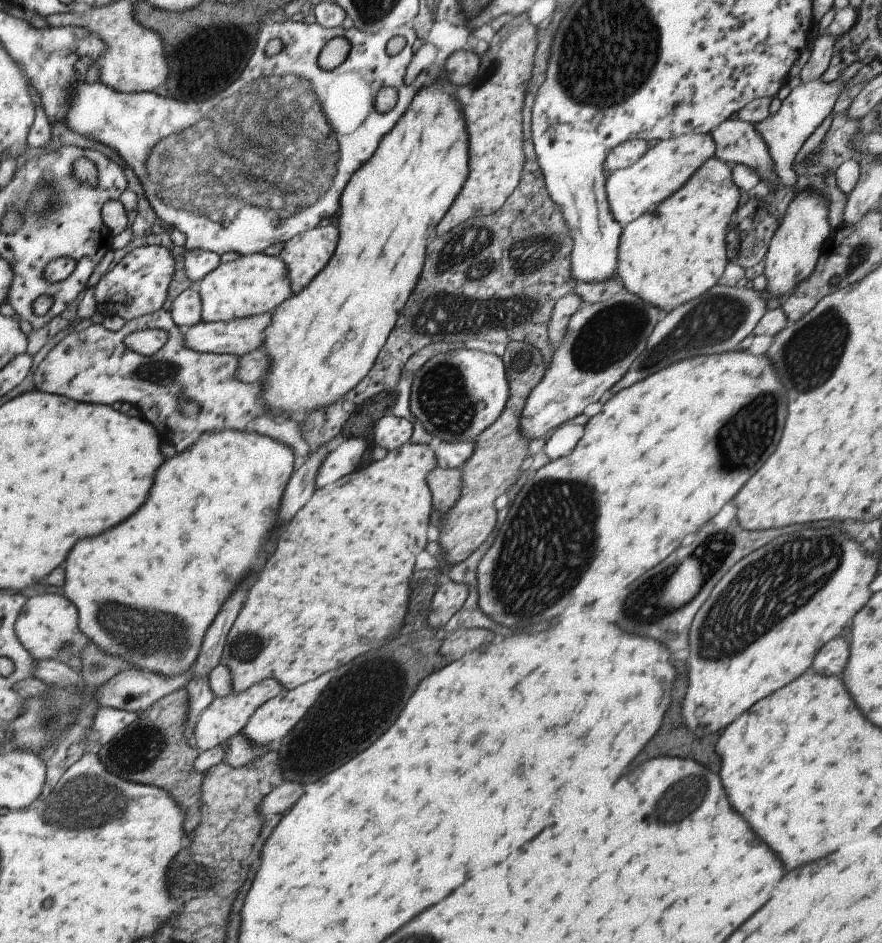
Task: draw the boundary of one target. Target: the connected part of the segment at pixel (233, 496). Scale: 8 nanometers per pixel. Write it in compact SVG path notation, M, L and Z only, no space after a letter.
M224 430L214 434L202 434L198 442L194 442L194 446L186 448L182 454L170 457L156 470L154 486L150 488L150 494L138 512L126 518L126 522L120 522L108 532L102 532L100 536L78 540L74 550L70 550L64 562L64 572L66 572L64 596L77 606L79 628L90 641L94 642L95 648L102 650L104 654L123 658L130 667L147 670L166 678L174 678L190 671L200 654L204 635L208 632L210 624L214 622L222 602L230 596L236 582L244 578L248 572L256 570L260 564L264 564L270 552L274 550L274 540L270 540L270 528L274 526L274 522L278 522L282 496L296 469L297 460L290 446L252 430L251 432Z

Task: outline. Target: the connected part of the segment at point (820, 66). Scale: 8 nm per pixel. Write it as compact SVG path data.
M824 32L814 34L814 47L799 74L802 83L818 80L826 72L836 39L836 36Z

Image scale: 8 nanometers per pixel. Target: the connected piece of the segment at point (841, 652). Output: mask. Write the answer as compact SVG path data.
M838 636L820 649L811 669L822 676L840 676L846 668L849 656L850 643L845 638Z

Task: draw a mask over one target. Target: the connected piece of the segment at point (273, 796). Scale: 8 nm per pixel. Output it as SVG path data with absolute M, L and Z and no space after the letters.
M288 778L272 789L272 792L258 804L258 812L262 818L270 818L274 814L284 814L286 808L294 806L294 802L302 796L302 786L294 780L288 780Z

